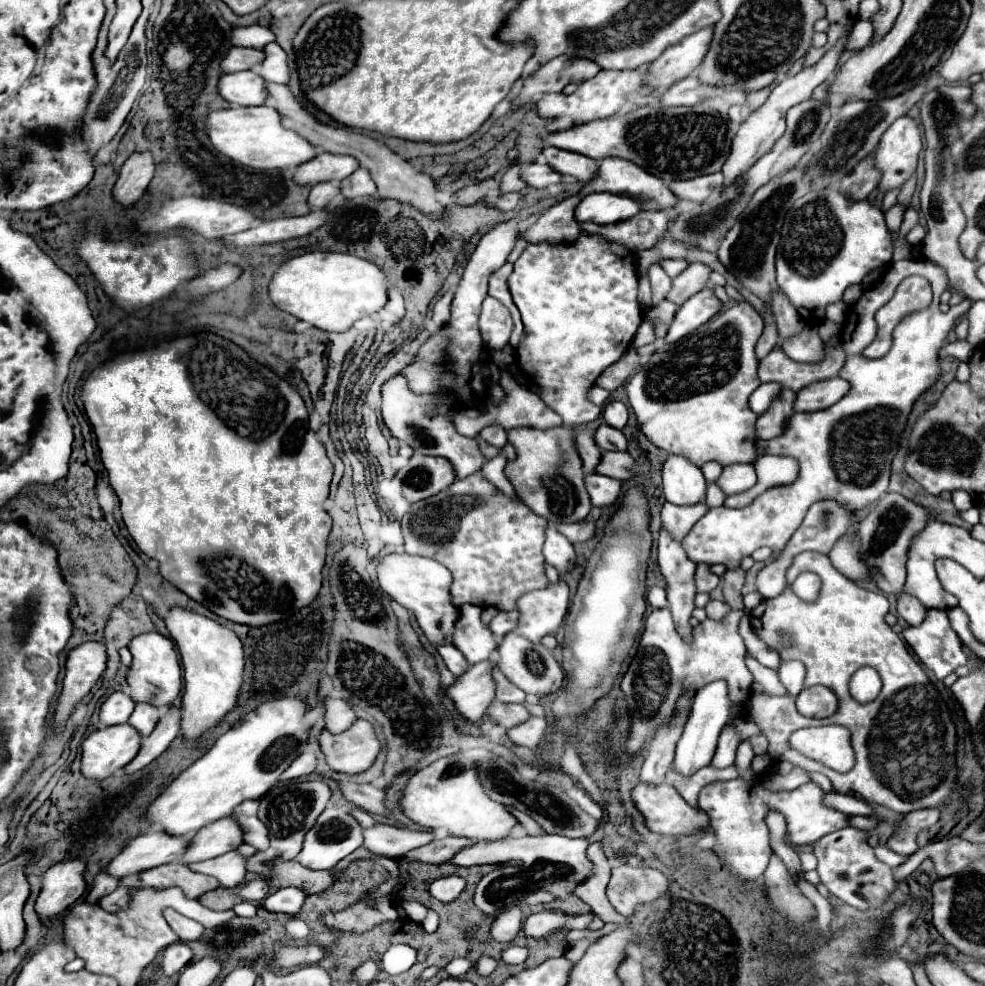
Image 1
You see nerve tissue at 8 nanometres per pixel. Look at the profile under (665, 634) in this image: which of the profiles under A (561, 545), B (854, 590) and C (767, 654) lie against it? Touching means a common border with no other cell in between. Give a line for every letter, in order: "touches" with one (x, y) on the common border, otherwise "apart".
A: apart
B: touches (746, 703)
C: touches (740, 634)

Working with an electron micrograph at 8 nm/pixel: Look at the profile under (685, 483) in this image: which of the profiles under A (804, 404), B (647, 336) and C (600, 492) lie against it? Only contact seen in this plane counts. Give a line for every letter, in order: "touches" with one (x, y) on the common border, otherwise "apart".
A: apart
B: apart
C: apart

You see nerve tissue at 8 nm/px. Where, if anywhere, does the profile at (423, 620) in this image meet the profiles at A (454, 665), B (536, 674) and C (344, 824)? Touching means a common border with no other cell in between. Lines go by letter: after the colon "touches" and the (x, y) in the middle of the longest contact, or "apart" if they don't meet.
A: touches (444, 643)
B: apart
C: apart

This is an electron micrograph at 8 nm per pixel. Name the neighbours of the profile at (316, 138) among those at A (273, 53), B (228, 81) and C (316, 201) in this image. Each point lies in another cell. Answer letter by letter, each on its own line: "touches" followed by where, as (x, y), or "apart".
A: touches (275, 83)
B: touches (265, 92)
C: apart

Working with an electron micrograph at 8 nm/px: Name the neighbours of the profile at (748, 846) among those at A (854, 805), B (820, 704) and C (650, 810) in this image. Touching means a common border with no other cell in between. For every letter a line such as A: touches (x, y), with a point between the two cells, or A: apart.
A: touches (833, 807)
B: apart
C: touches (706, 815)

